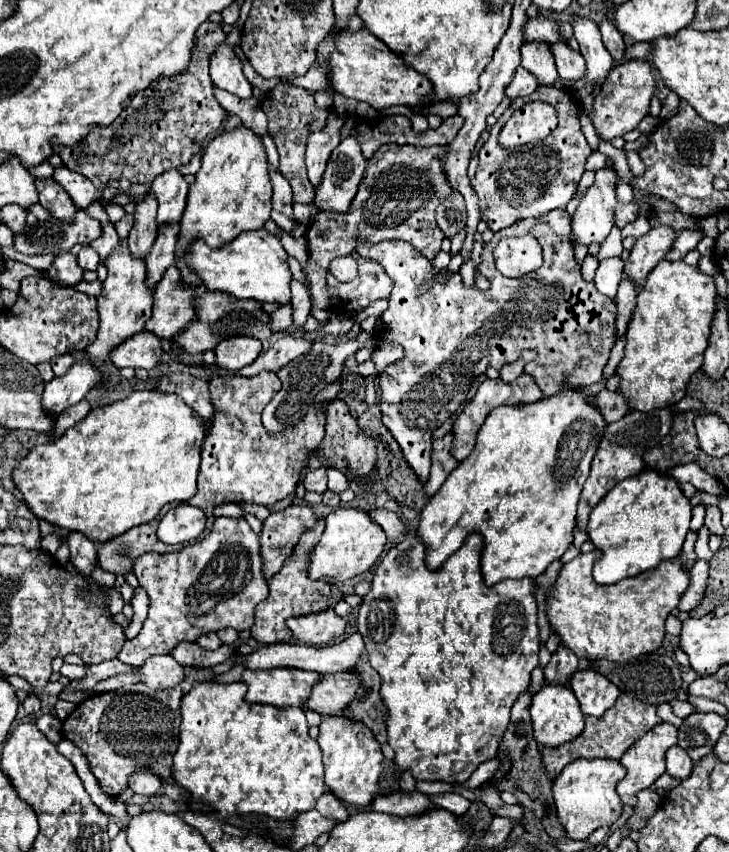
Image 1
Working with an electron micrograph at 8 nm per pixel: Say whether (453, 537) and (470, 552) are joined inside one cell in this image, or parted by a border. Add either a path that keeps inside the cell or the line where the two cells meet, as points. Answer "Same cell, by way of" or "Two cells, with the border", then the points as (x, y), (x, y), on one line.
Two cells, with the border (442, 564), (462, 547), (464, 540), (472, 532), (479, 532), (484, 537), (484, 549), (482, 550), (481, 559), (481, 573), (483, 577)

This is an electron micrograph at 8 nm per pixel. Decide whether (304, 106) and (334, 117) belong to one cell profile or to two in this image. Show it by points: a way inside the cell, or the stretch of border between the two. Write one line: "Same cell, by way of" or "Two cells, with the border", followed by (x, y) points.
Two cells, with the border (314, 188), (308, 178), (305, 165), (306, 144), (308, 136), (312, 132), (321, 130), (326, 125), (329, 109)

